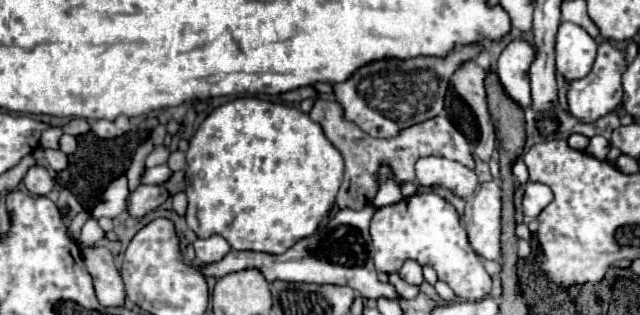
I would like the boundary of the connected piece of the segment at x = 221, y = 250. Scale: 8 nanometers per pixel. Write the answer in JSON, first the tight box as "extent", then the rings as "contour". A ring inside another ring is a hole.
{"extent":[194,235,230,263],"contour":[[[212,235],[206,239],[196,239],[194,249],[196,259],[200,259],[202,263],[214,263],[230,251],[230,245],[226,243],[226,239],[222,239],[222,235]]]}

